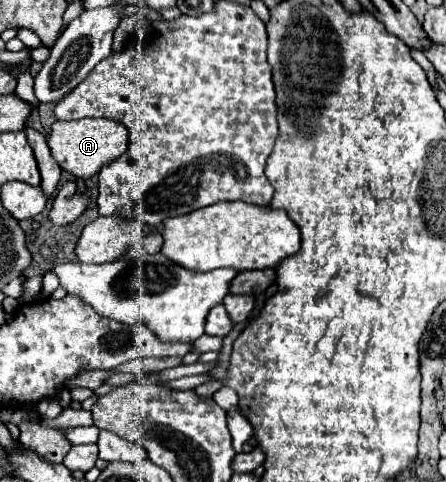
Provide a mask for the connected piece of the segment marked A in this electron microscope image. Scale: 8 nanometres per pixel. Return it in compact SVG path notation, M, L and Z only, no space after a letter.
M84 118L84 120L58 120L48 136L48 146L58 166L76 178L90 178L100 172L102 166L114 162L128 150L128 132L120 122L108 118Z

